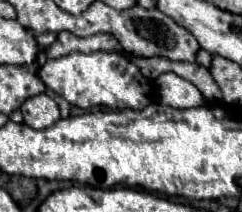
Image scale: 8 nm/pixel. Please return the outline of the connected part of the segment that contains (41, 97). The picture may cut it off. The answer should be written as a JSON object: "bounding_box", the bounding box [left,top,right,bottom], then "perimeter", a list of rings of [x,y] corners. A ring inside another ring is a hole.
{"bounding_box":[20,92,60,130],"perimeter":[[[46,92],[28,98],[28,100],[20,106],[20,110],[22,110],[24,122],[26,122],[30,128],[36,128],[36,130],[48,128],[48,126],[52,126],[56,120],[60,120],[58,104],[56,104],[54,98],[52,98],[50,94],[46,94]]]}

